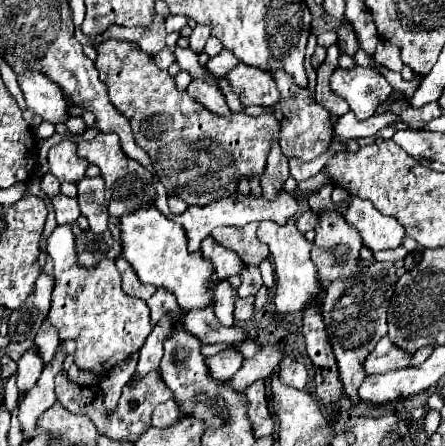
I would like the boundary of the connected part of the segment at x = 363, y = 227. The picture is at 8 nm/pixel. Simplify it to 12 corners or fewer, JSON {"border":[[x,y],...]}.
{"border":[[351,196],[345,220],[371,252],[397,248],[403,224]]}

